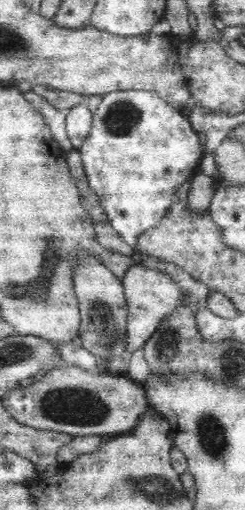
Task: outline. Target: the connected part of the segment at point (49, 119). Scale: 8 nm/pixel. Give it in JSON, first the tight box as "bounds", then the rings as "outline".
{"bounds":[23,90,73,152],"outline":[[[33,90],[24,92],[23,96],[32,102],[34,108],[44,116],[46,124],[50,126],[54,139],[60,144],[60,147],[65,152],[71,151],[73,147],[66,131],[66,114],[56,109],[46,98],[40,97]]]}

